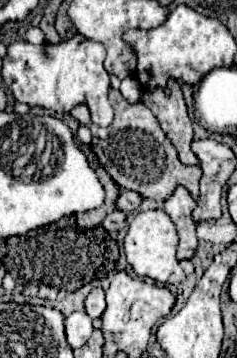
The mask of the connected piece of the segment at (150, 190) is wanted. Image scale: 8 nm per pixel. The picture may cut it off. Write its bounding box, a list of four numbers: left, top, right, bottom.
[72,88,202,202]

